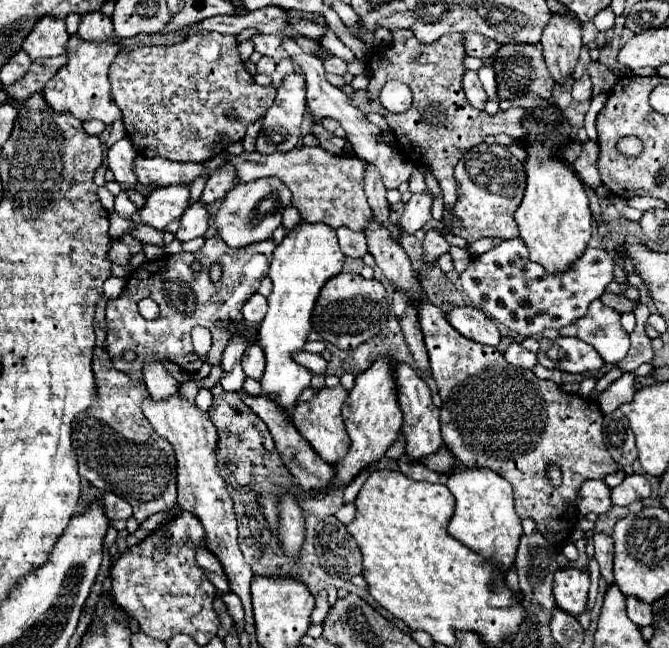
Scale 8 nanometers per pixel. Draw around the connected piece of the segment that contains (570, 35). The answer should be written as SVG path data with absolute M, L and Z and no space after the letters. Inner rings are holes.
M553 14L549 24L545 26L541 36L543 56L549 74L557 84L565 84L575 70L581 52L581 36L583 26L571 14Z

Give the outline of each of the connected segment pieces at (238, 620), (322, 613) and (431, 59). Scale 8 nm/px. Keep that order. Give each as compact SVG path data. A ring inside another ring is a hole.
M217 592L217 596L223 598L223 602L225 602L227 610L229 610L229 616L235 620L237 630L241 630L243 628L243 604L241 604L241 600L233 592L225 592L225 594Z
M322 591L320 595L315 596L315 608L313 608L313 614L311 614L311 622L321 624L325 620L327 612L329 612L327 593Z
M393 30L391 34L393 34L393 42L385 48L377 48L371 56L369 88L363 92L361 90L355 92L351 102L363 114L377 112L387 120L397 140L395 142L397 150L409 162L425 164L425 168L429 168L431 174L435 176L441 188L441 194L445 198L445 204L453 206L453 198L457 198L453 168L459 162L461 154L465 150L471 150L479 142L483 142L485 136L489 134L495 136L503 132L503 134L509 134L511 138L523 138L527 130L521 126L521 120L529 118L529 112L525 108L509 108L506 111L499 110L497 114L489 115L483 110L473 110L473 106L469 106L463 86L461 86L461 78L465 74L465 66L463 66L465 48L461 42L461 34L457 32L447 34L439 42L433 42L433 44L417 42L415 34L407 30ZM389 80L405 82L415 96L413 106L403 114L391 114L379 104L379 92Z

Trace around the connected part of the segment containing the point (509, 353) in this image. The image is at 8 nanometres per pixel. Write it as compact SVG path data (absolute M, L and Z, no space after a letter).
M509 344L509 348L505 350L505 360L509 362L509 364L513 364L513 366L521 366L521 368L533 368L535 364L537 364L537 356L533 354L533 352L529 352L529 350L525 350L521 344Z

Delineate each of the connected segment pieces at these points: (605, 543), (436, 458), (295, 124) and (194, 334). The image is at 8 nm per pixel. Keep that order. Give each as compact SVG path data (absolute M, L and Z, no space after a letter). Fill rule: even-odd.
M595 534L593 544L601 576L607 580L607 584L613 584L613 538L607 534Z
M441 450L441 452L425 458L425 466L427 466L429 470L439 472L439 474L447 472L447 470L453 466L453 462L455 462L455 458L453 458L453 454L449 454L449 450Z
M289 74L277 90L277 98L263 118L257 150L293 150L301 138L307 82L303 74Z
M196 326L191 332L191 337L195 351L205 358L212 345L211 332L206 328Z

